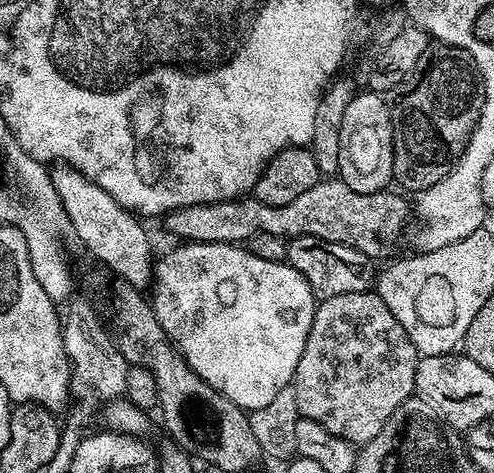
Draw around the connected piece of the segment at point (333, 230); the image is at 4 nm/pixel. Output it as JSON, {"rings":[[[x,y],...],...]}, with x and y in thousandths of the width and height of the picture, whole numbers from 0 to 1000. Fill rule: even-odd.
{"rings":[[[648,381],[634,397],[626,397],[626,406],[601,414],[601,423],[591,423],[585,431],[555,436],[536,431],[514,414],[494,414],[453,427],[383,431],[328,455],[326,469],[354,507],[370,512],[496,516],[504,499],[520,499],[520,490],[583,507],[601,499],[642,499],[674,516],[723,524],[723,533],[755,550],[789,548],[789,537],[808,520],[808,501],[824,478],[824,459],[834,459],[836,452],[834,438],[814,419],[814,408],[791,408],[733,410],[715,406],[715,397],[706,397],[706,389],[692,381]]]}

